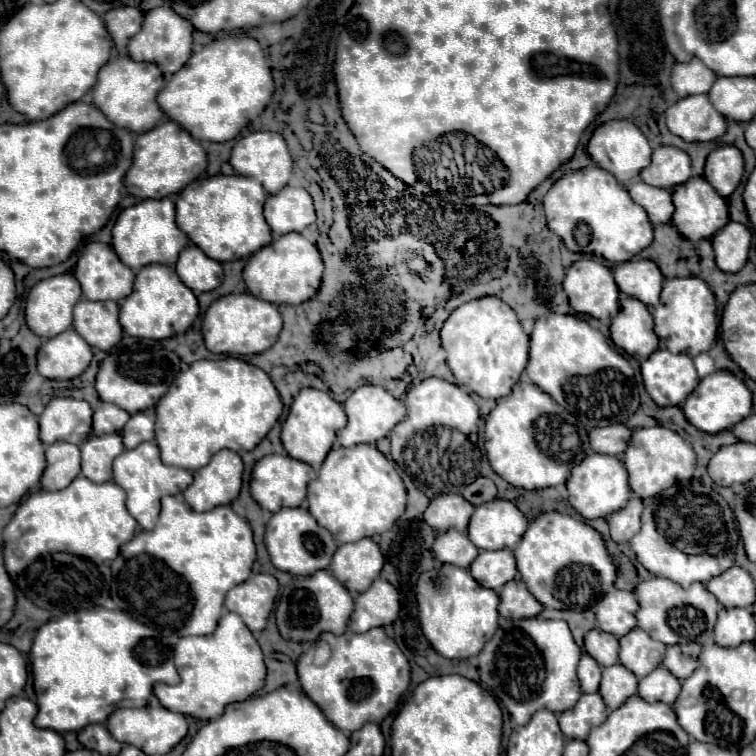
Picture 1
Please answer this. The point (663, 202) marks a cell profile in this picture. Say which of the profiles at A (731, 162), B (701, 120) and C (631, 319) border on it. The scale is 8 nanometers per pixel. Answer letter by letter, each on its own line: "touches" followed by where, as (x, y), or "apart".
A: apart
B: apart
C: apart

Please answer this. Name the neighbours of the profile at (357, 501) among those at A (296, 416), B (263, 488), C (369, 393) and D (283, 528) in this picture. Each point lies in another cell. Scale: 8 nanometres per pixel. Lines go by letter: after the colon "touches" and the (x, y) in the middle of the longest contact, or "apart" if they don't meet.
A: touches (326, 456)
B: touches (307, 485)
C: touches (355, 445)
D: touches (321, 526)

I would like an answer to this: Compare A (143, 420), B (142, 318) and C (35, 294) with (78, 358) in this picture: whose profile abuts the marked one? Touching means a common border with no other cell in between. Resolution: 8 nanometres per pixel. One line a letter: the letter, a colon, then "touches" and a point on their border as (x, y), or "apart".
A: apart
B: apart
C: touches (58, 334)

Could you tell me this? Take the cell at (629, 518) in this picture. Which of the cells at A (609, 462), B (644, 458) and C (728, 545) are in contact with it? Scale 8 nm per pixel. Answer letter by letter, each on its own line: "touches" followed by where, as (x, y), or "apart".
A: touches (620, 508)
B: touches (638, 496)
C: touches (640, 522)

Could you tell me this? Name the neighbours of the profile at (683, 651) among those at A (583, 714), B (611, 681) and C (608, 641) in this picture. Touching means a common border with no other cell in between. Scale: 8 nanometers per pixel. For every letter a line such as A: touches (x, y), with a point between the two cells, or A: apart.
A: apart
B: apart
C: apart

